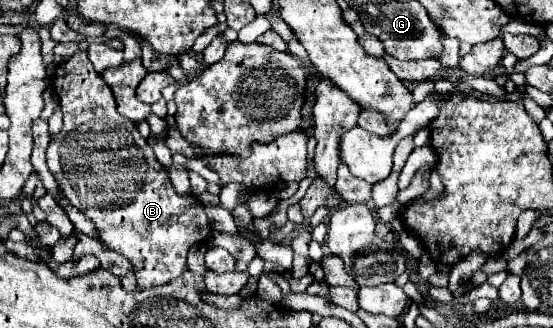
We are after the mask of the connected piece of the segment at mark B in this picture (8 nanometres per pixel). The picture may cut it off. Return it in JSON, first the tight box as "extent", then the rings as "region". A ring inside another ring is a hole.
{"extent":[47,52,211,290],"region":[[[75,52],[57,66],[51,88],[63,110],[63,132],[49,142],[47,166],[67,200],[95,224],[103,244],[133,262],[137,290],[181,276],[189,248],[211,234],[201,200],[175,192],[153,148],[145,144],[133,122],[117,114],[109,86],[93,70],[85,52]]]}

